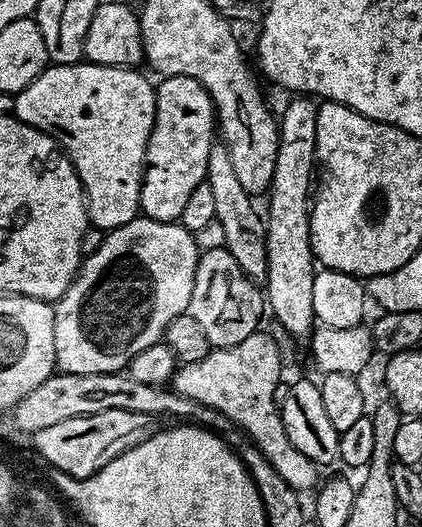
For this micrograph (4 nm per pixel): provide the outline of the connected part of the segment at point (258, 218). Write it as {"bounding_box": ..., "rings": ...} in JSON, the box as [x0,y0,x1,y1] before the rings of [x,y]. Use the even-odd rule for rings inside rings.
{"bounding_box":[206,143,269,283],"rings":[[[215,143],[209,151],[206,180],[213,191],[213,204],[216,205],[215,219],[221,223],[223,232],[222,248],[237,259],[237,267],[245,271],[247,278],[256,283],[266,282],[269,271],[267,258],[267,223],[262,212],[255,210],[252,194],[241,187],[237,175],[233,171],[233,163],[229,159],[226,145]]]}

